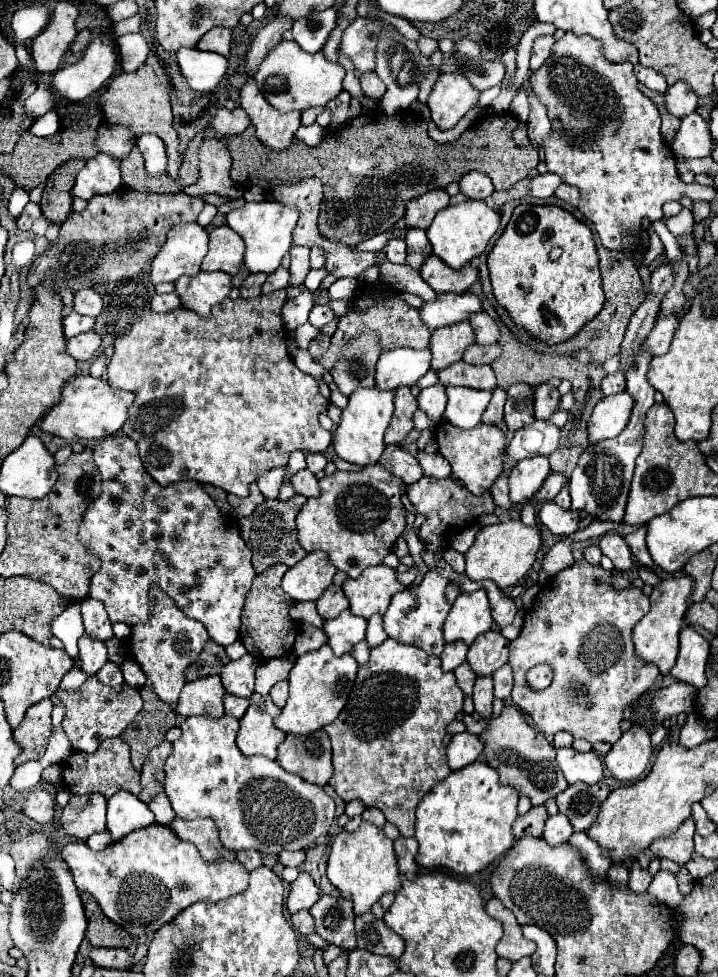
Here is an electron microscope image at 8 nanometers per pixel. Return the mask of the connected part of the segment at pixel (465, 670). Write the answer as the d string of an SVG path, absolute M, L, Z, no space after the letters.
M462 664L454 670L454 676L456 676L456 682L458 682L460 690L464 692L464 696L472 696L472 686L476 680L476 674L472 672L472 668L468 664Z

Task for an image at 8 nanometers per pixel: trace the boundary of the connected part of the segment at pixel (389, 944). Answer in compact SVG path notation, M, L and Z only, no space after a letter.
M372 912L356 916L356 934L360 950L390 956L392 960L400 960L404 952L404 940L390 932L382 920L376 920Z

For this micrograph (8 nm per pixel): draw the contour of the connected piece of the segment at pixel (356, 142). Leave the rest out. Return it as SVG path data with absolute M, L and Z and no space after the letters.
M408 110L398 116L372 112L326 134L316 148L292 140L282 152L264 146L256 138L256 128L250 126L246 132L228 138L234 160L230 178L244 188L246 184L260 188L290 184L302 180L302 176L320 178L324 184L324 200L318 230L324 238L354 248L376 234L392 230L412 198L460 182L460 178L472 170L490 176L496 190L508 190L526 178L528 172L538 166L540 156L532 142L528 142L528 146L514 142L514 130L518 126L520 122L512 114L496 114L470 126L454 144L436 144L424 130L424 120L418 114Z

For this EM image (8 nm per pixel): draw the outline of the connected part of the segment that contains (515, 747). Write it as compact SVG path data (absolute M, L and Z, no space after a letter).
M504 706L500 716L490 718L488 728L478 738L484 742L486 762L496 766L500 774L500 784L512 786L518 796L530 798L532 806L544 806L568 788L568 782L556 764L556 748L542 732L536 732L514 706Z

